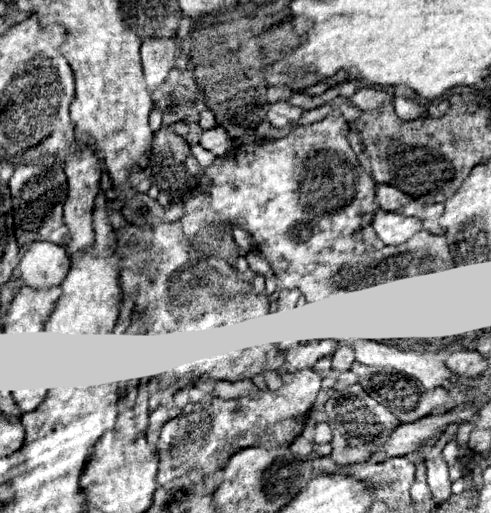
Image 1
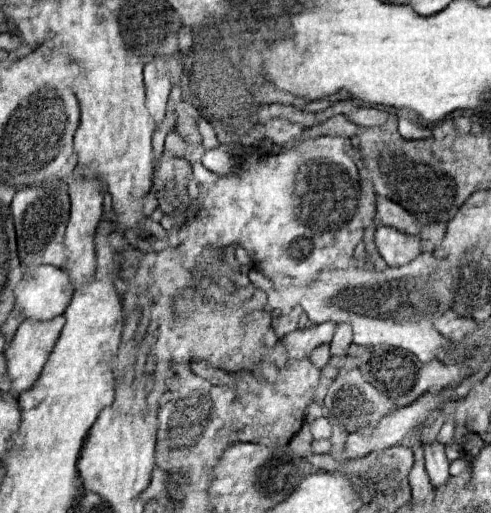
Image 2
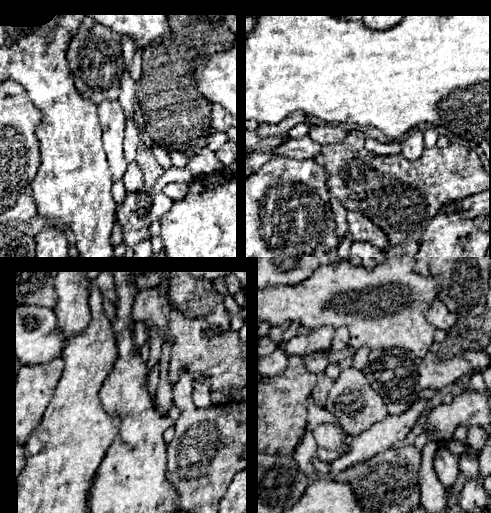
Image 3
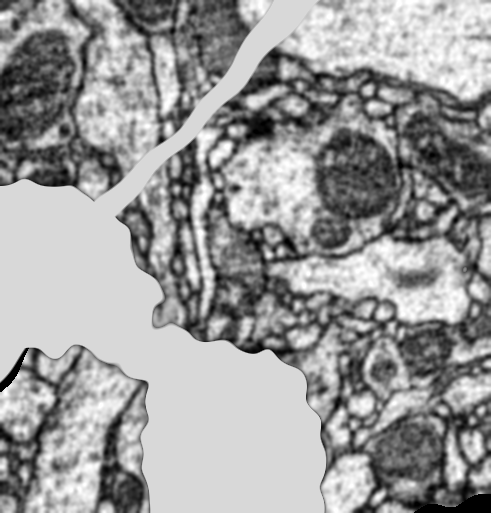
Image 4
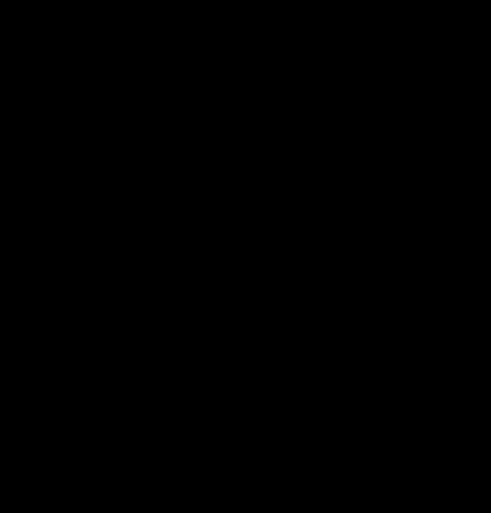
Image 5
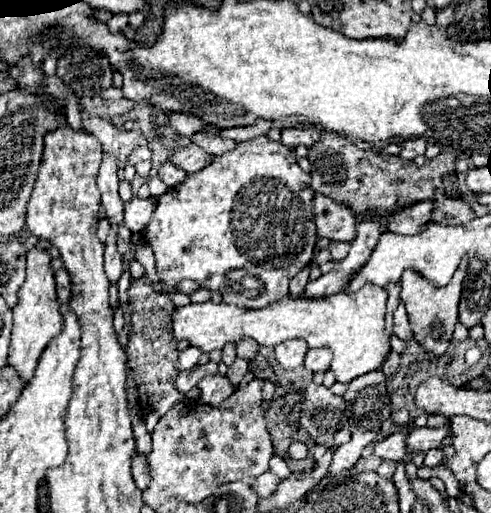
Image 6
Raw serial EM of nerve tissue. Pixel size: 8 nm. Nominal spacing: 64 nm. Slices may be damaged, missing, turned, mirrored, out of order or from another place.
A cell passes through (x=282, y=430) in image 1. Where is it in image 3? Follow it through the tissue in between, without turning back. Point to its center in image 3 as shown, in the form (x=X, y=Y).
(x=213, y=444)

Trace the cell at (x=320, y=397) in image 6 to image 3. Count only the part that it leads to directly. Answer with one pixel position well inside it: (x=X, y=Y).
(x=357, y=406)

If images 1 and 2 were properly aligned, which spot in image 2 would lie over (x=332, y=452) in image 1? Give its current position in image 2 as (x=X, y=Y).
(x=331, y=448)

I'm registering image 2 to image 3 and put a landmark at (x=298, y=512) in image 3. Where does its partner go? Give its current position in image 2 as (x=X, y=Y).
(x=288, y=504)

